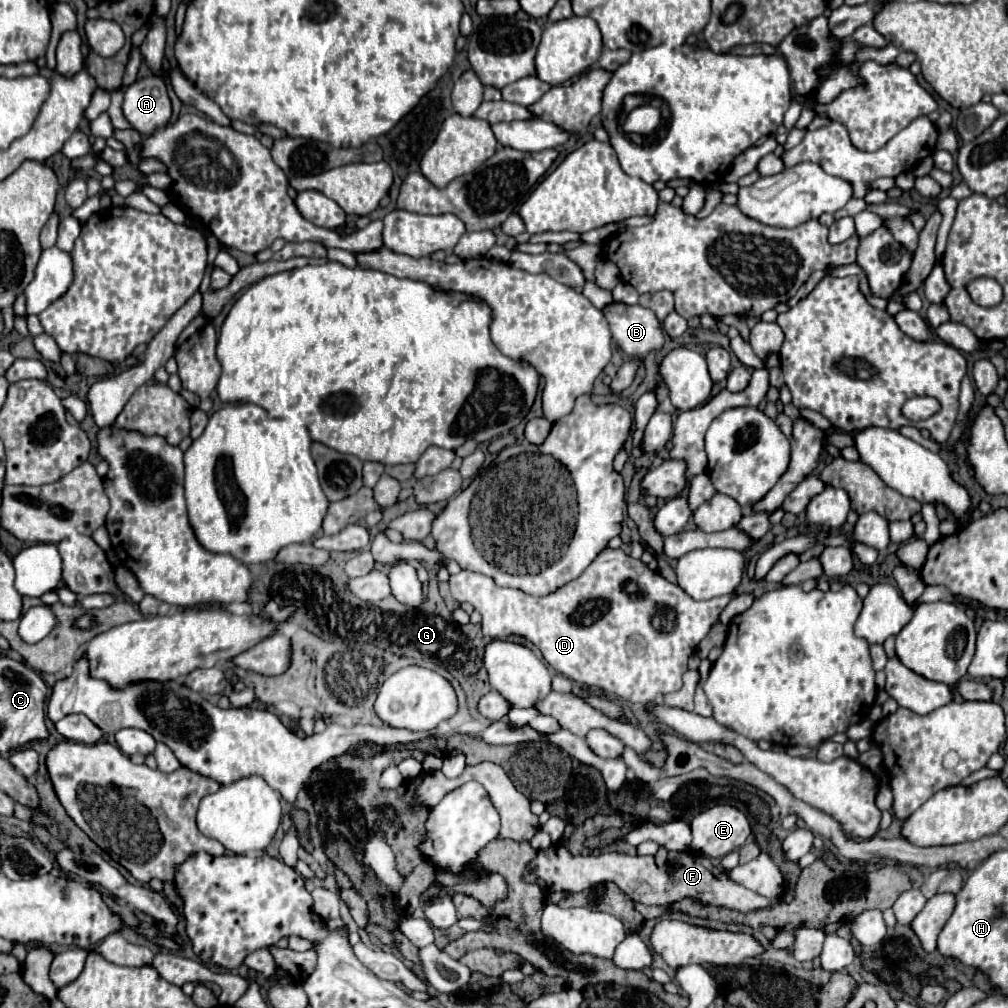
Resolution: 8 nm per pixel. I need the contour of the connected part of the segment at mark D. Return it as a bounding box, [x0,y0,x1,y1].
[449,547,733,703]

